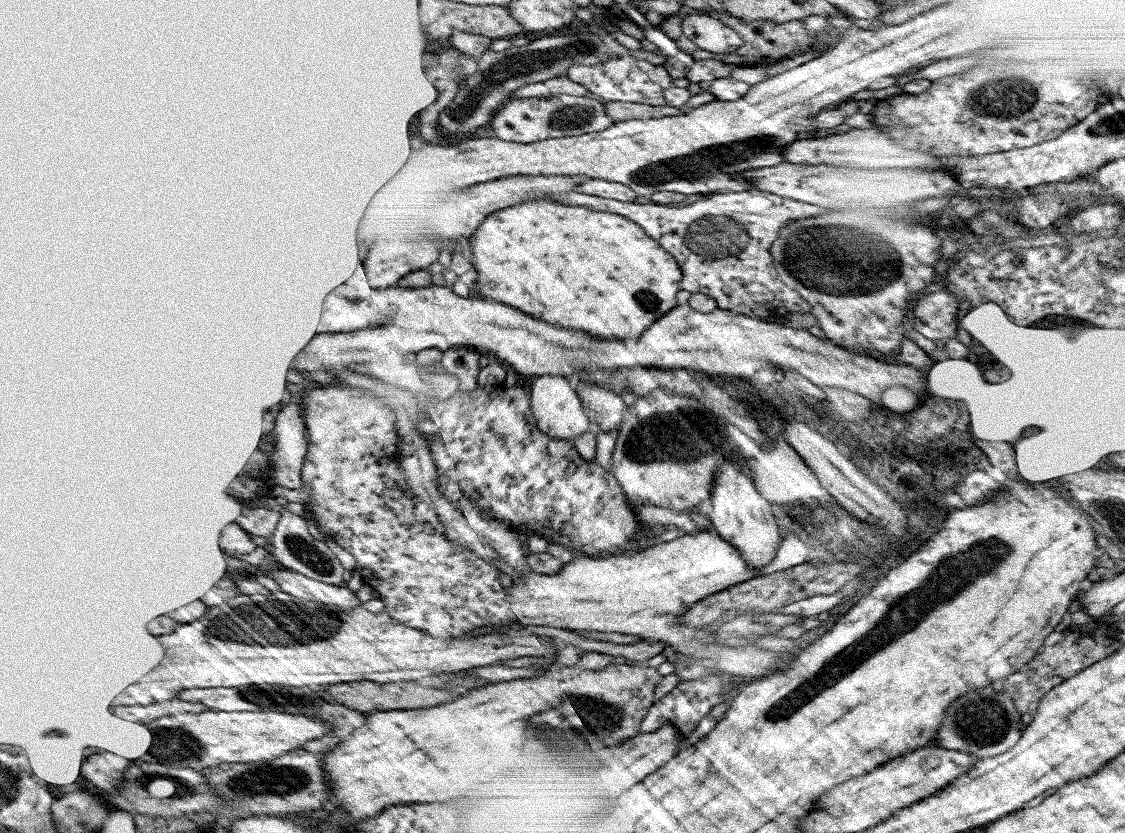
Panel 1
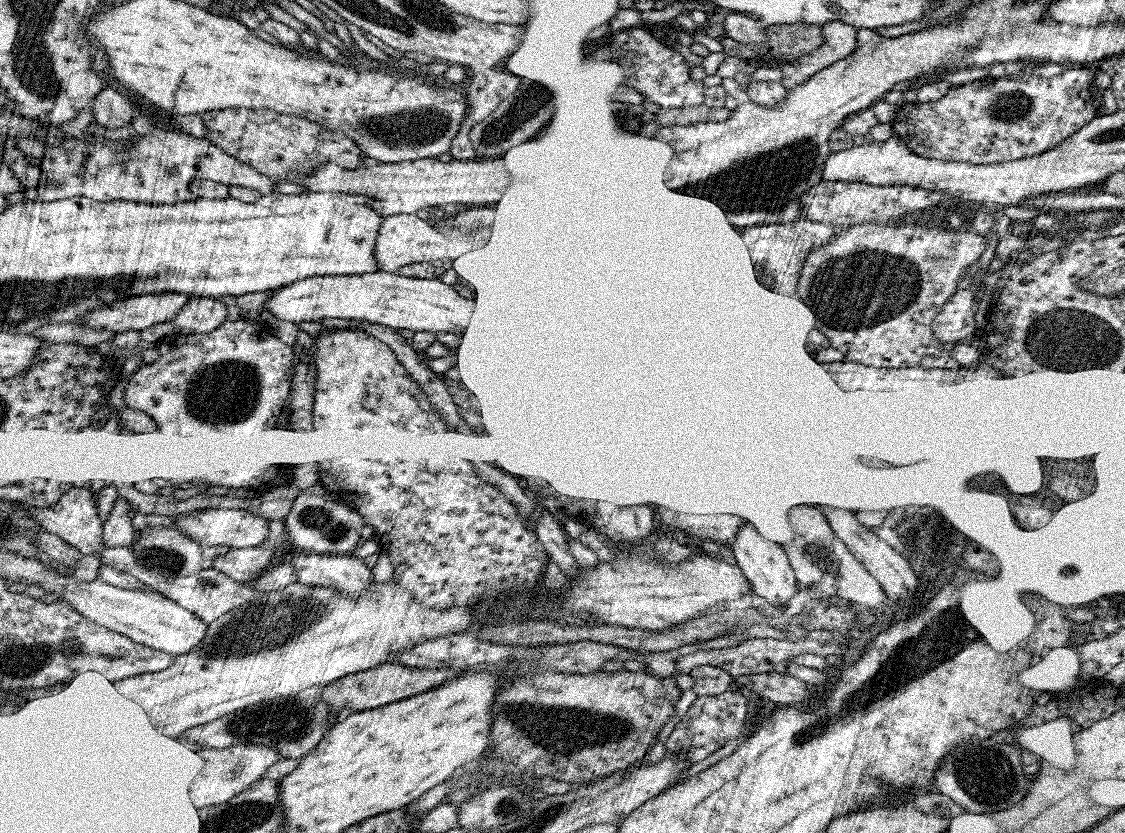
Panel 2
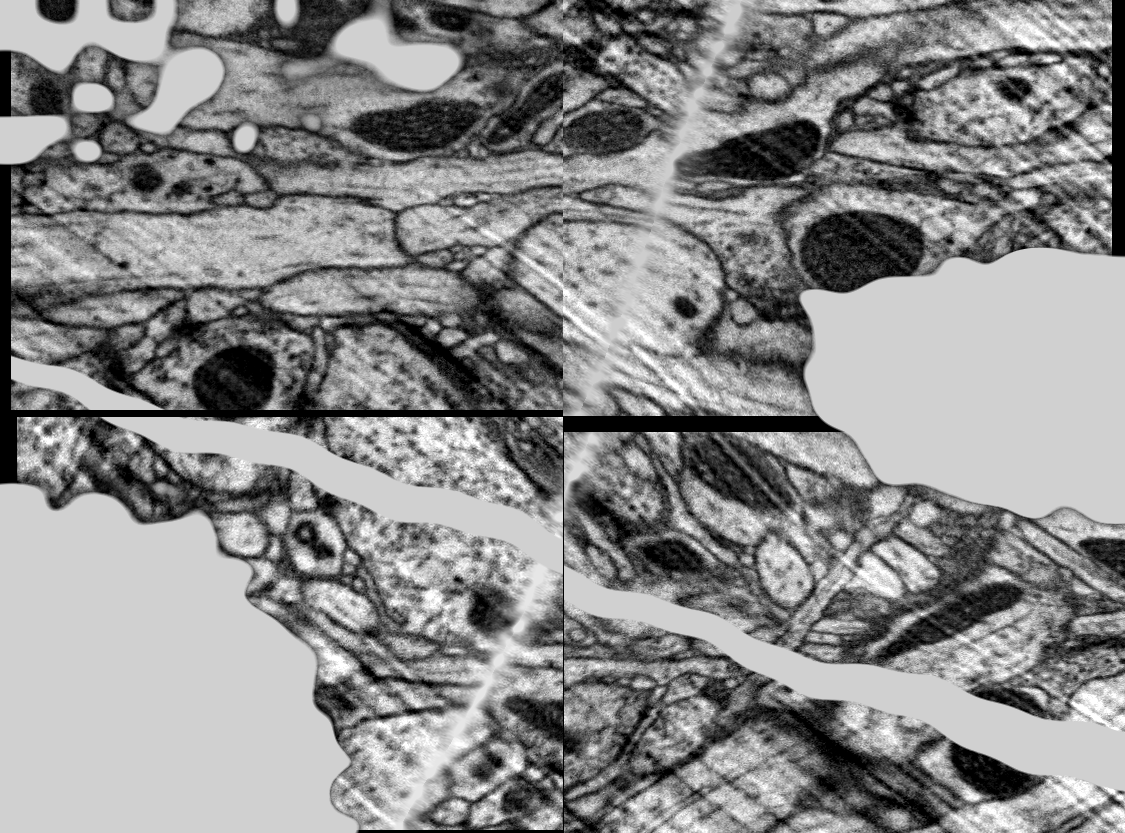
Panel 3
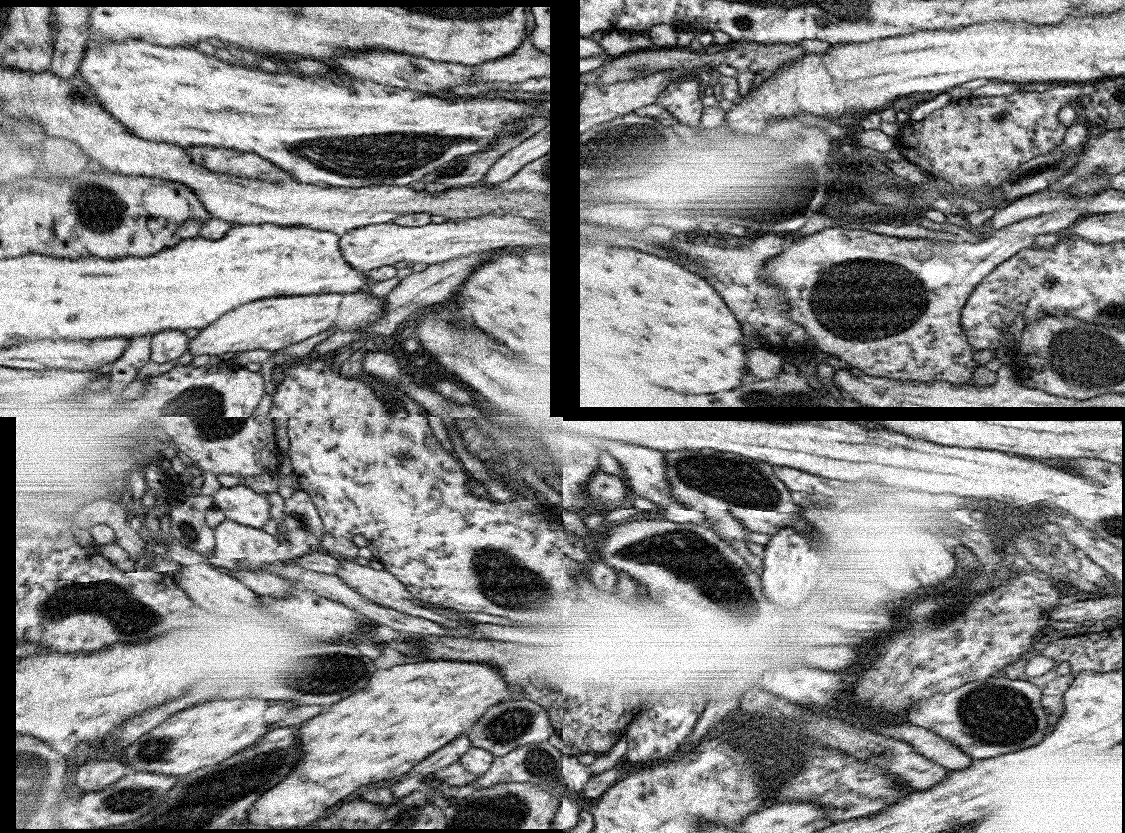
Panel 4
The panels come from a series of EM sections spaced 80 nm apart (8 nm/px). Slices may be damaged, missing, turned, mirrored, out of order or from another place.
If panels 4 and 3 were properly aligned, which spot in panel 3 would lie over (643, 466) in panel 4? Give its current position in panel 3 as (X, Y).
(672, 454)

